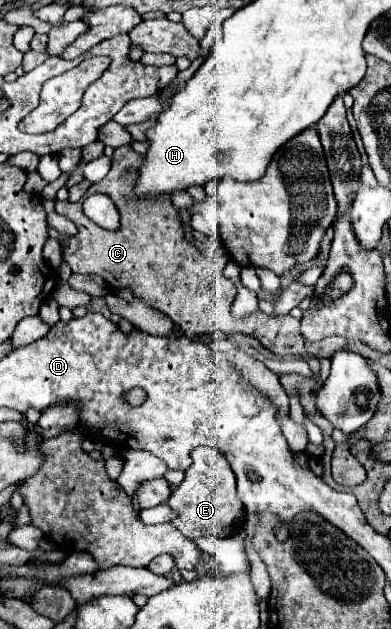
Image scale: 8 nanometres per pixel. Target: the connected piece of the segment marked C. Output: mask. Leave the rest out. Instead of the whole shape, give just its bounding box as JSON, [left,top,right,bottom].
[56,145,348,359]

